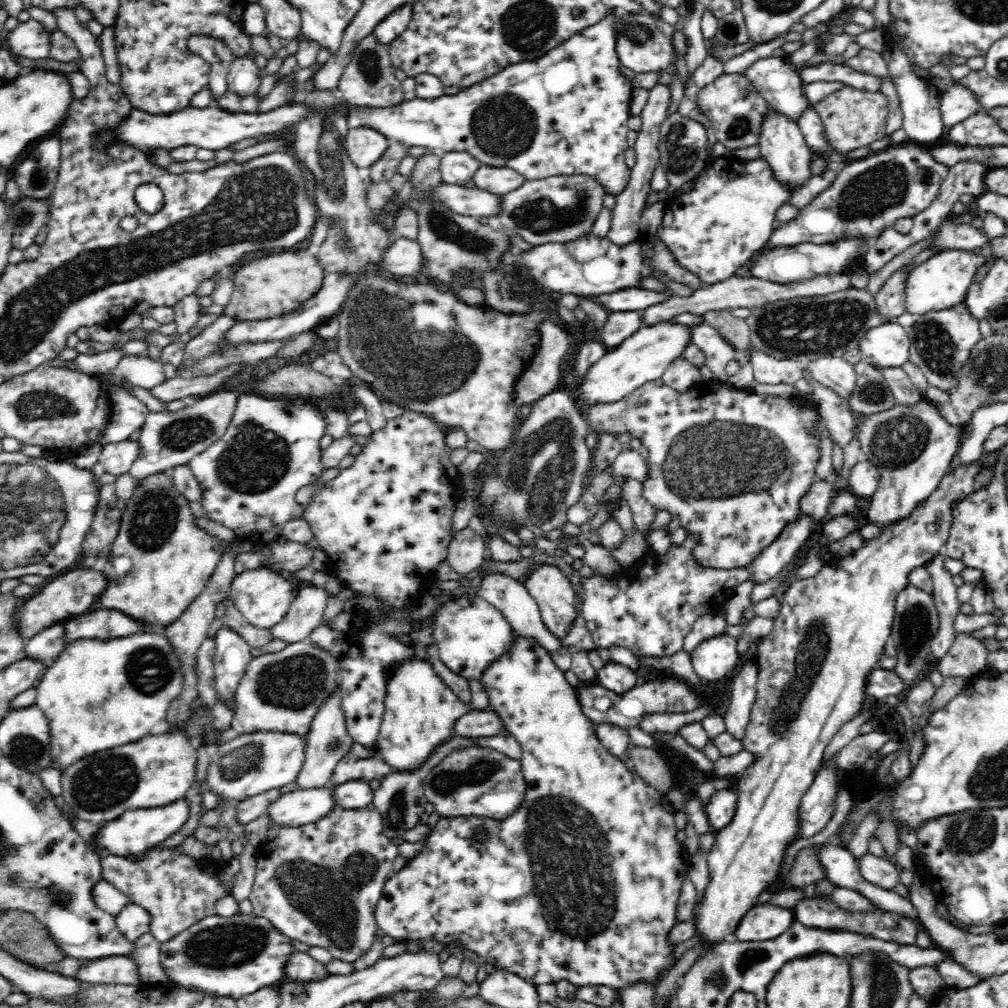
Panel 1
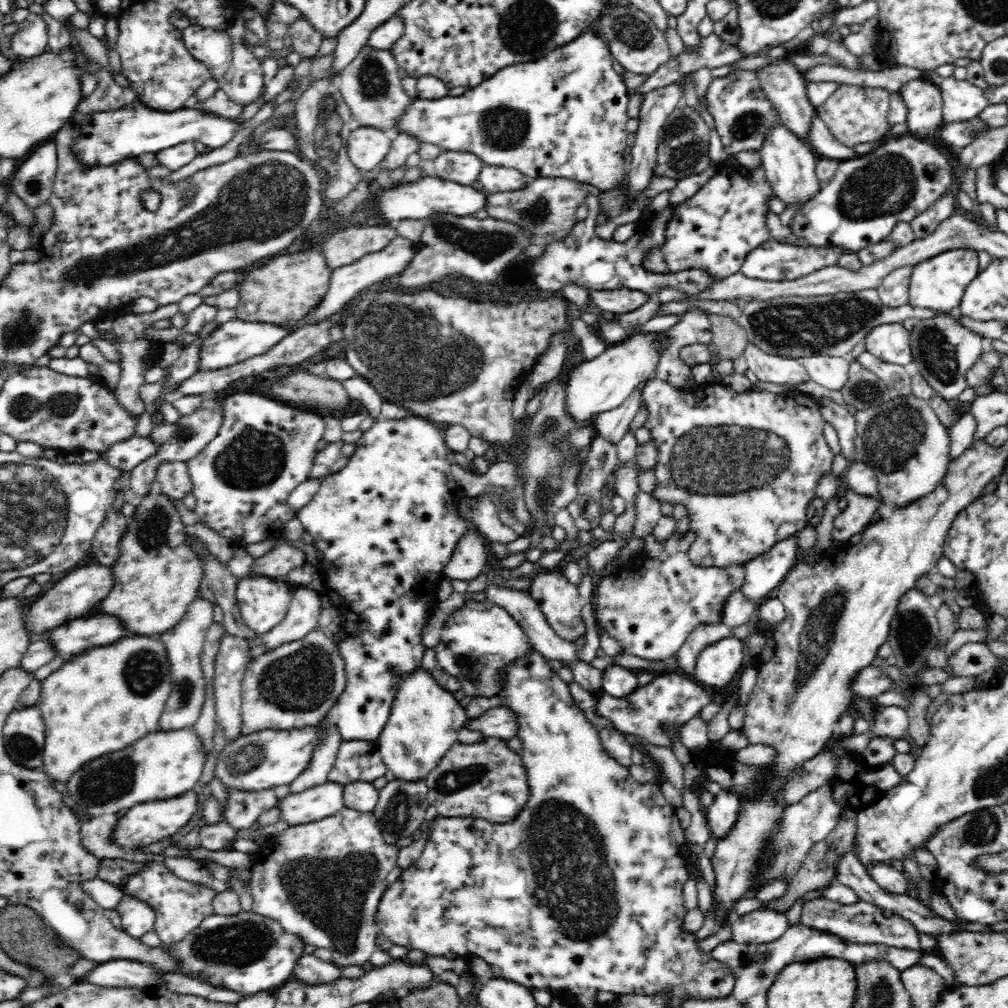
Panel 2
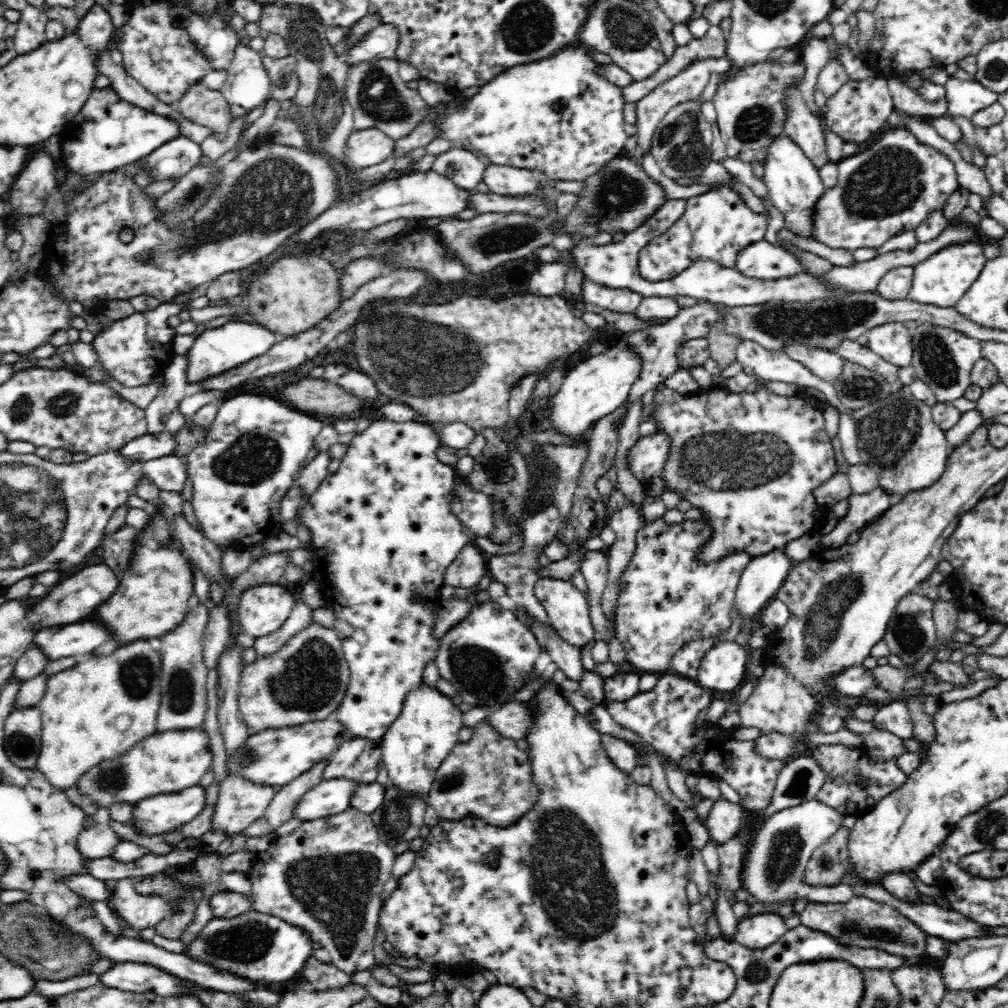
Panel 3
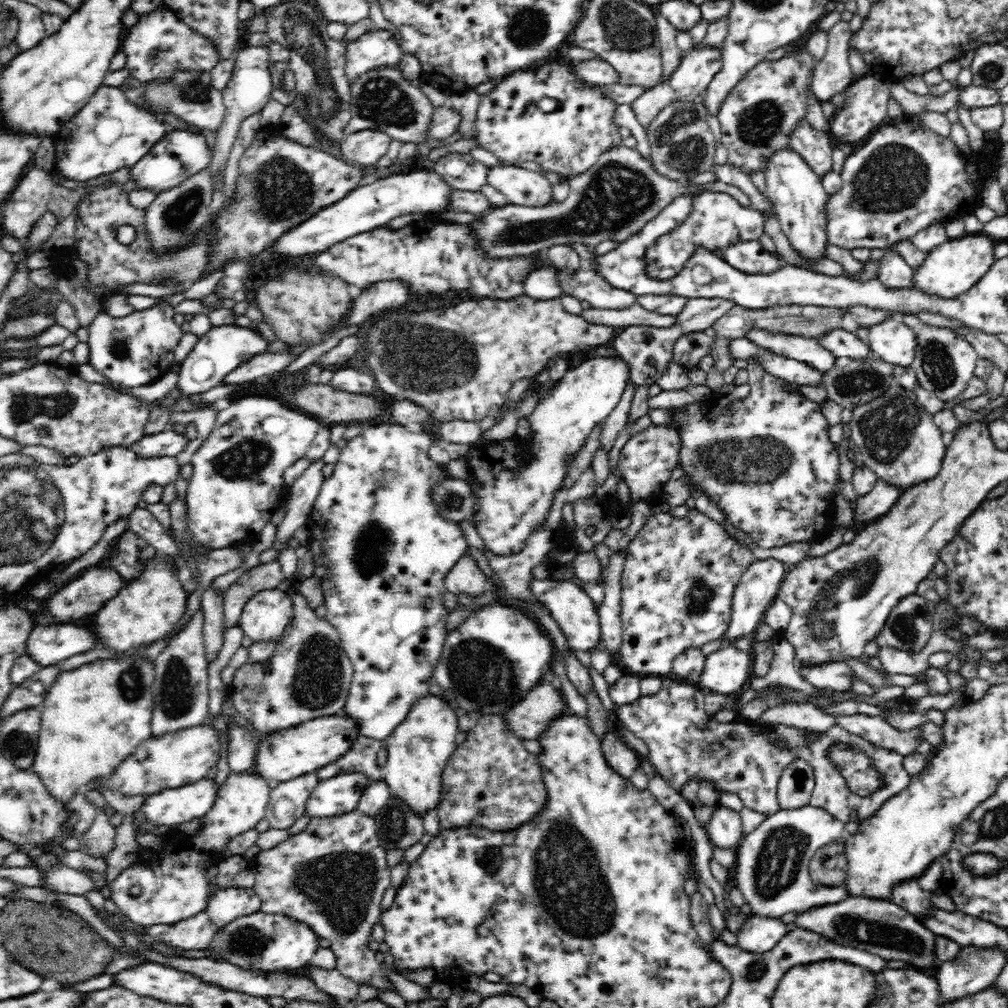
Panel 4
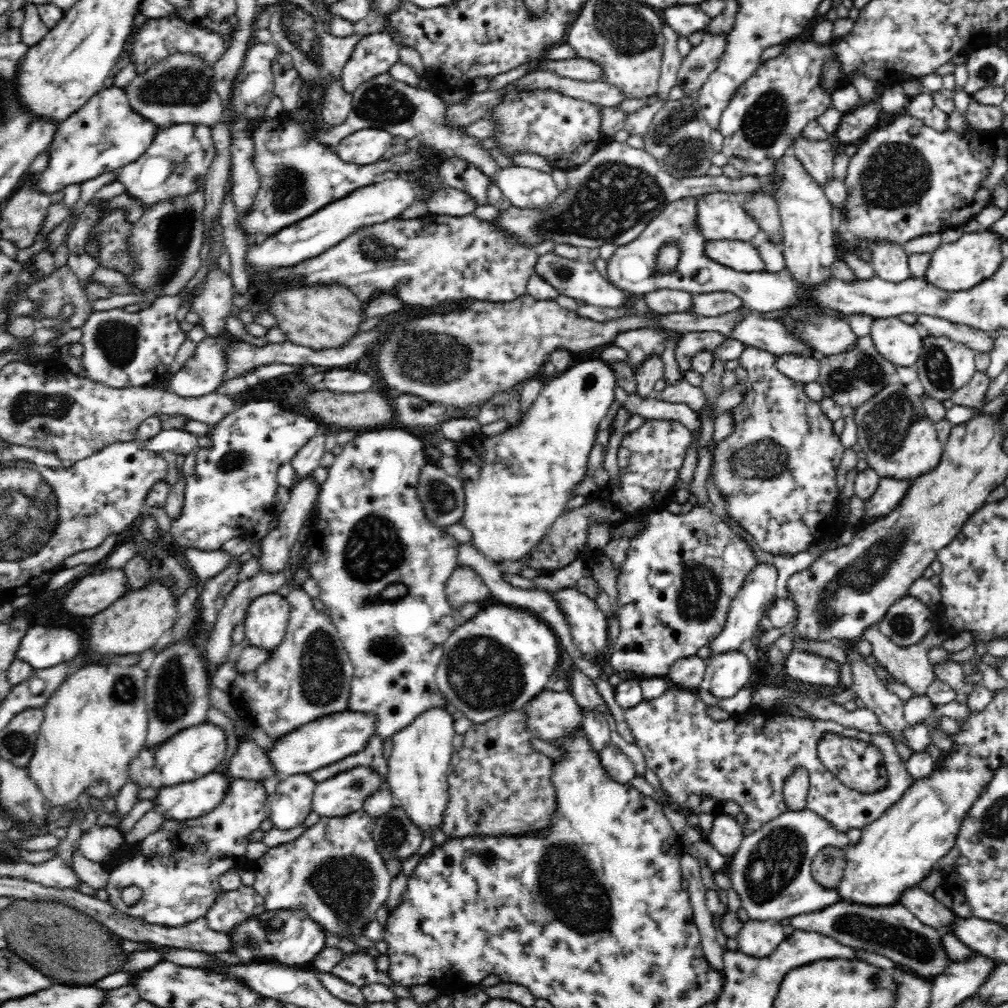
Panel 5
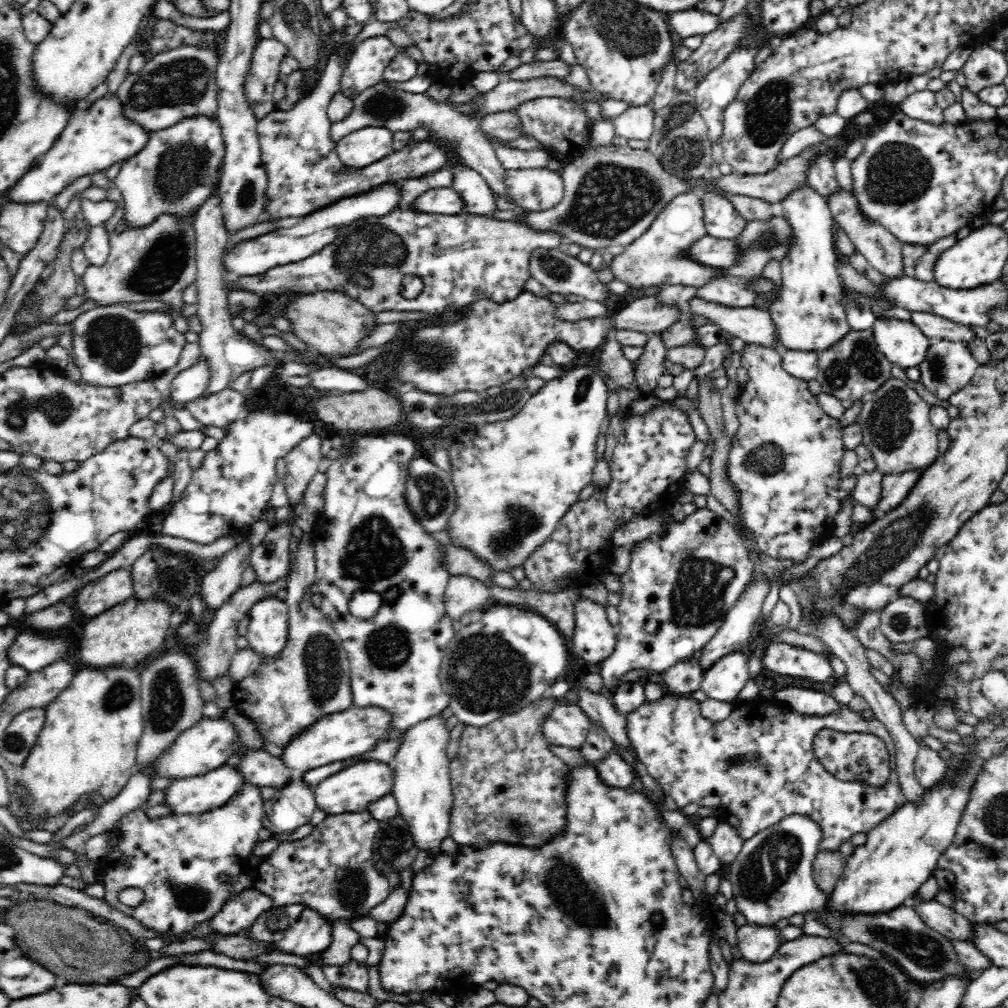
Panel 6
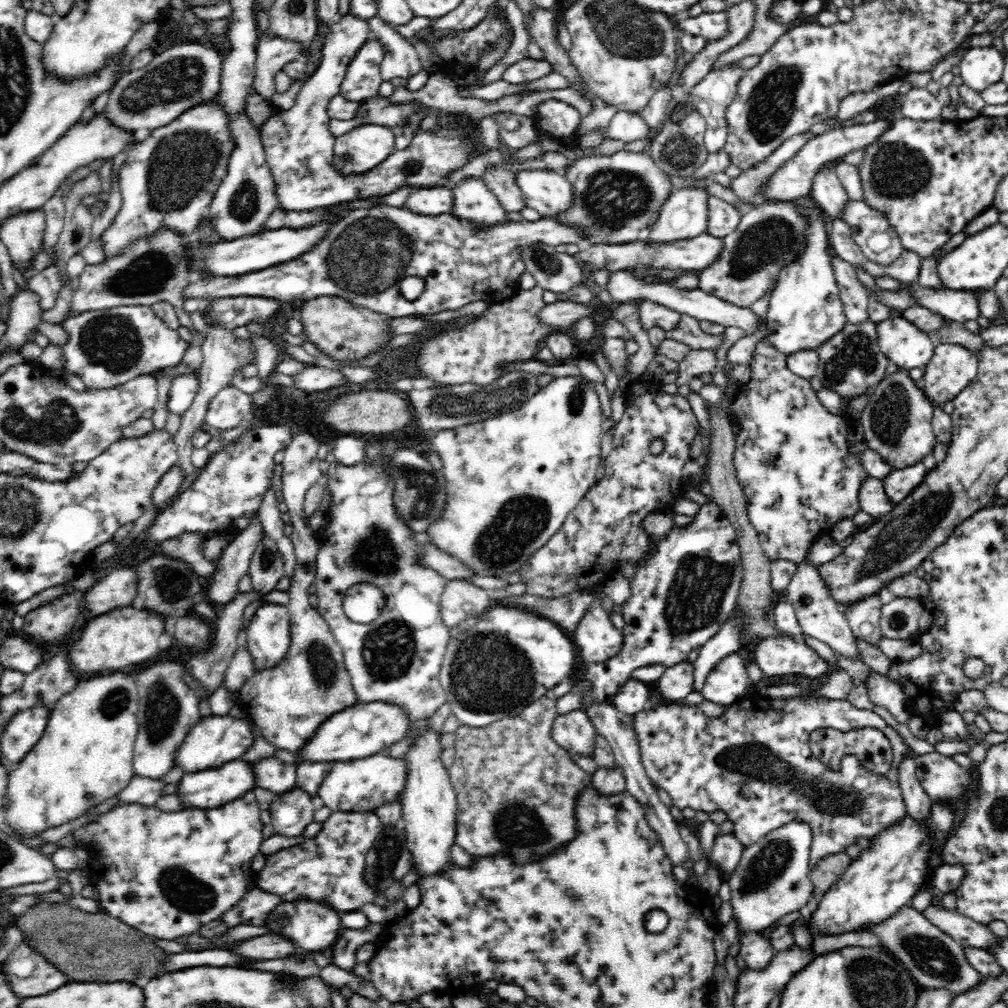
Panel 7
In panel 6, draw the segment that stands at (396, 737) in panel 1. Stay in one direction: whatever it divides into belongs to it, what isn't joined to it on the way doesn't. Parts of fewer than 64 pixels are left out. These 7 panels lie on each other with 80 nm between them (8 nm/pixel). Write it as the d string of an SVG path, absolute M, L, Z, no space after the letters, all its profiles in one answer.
M434 714L402 731L398 736L396 754L389 762L394 773L391 793L396 799L398 812L406 819L419 850L430 852L428 860L440 854L438 844L442 842L442 838L449 836L450 810L454 802L449 775L450 759L446 756L450 740L450 728L446 725L446 718Z

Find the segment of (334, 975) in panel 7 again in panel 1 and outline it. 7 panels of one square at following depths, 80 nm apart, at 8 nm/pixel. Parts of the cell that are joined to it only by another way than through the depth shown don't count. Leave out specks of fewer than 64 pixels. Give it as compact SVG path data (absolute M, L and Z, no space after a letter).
M372 804L364 808L334 807L318 822L281 827L276 838L256 846L255 880L249 900L253 915L266 918L282 935L310 946L327 948L333 958L352 963L370 950L379 930L375 908L381 899L398 848L384 832L383 818Z

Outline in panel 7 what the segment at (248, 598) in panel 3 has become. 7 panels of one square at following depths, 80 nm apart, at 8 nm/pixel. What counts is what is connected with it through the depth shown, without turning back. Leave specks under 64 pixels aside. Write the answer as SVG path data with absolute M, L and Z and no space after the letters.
M264 600L247 627L248 644L255 668L264 670L286 657L290 647L290 615L287 605Z

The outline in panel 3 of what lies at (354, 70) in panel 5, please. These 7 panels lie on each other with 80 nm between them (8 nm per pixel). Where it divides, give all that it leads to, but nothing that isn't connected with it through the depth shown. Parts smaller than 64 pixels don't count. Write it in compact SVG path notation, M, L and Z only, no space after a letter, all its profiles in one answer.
M382 23L381 26L368 32L358 46L354 46L348 54L347 65L373 59L397 59L396 50L399 44L400 31L396 24Z

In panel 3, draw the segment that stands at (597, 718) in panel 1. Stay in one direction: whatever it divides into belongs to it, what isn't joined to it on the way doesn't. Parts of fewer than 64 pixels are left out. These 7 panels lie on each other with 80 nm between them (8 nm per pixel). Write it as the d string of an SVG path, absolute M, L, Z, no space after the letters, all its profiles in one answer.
M669 671L659 675L651 690L640 691L622 702L606 699L604 707L622 727L638 734L655 750L677 760L679 768L688 774L708 774L726 781L740 795L740 805L746 812L760 811L770 804L777 776L787 760L760 757L754 751L754 741L736 741L732 737L734 729L706 723L694 733L696 716L703 714L712 700L708 689L698 682Z

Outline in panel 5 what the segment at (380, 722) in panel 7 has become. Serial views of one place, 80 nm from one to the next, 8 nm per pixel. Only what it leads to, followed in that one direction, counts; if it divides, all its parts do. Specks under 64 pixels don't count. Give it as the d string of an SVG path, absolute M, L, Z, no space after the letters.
M348 710L330 714L274 739L273 746L266 751L266 757L280 780L295 774L310 774L360 752L366 746L366 740L374 734L374 728L374 715Z

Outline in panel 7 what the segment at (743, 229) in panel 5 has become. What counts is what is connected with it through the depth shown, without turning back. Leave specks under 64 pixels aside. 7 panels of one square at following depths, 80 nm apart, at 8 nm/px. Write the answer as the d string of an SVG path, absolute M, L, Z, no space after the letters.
M709 195L707 233L710 236L723 239L726 235L737 229L741 213L729 202L716 196Z

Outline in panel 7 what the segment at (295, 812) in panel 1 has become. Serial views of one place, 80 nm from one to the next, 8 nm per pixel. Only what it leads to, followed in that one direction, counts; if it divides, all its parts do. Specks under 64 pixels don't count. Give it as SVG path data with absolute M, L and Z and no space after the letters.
M382 753L351 761L335 761L334 768L326 775L316 794L316 801L319 806L342 813L365 813L384 802L399 802L407 780L406 770L408 767L404 759Z

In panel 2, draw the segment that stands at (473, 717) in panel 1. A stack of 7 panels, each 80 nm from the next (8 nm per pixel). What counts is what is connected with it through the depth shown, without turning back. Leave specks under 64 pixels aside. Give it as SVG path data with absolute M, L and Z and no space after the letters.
M494 707L480 716L466 718L462 728L480 732L484 737L496 737L504 741L516 736L516 717L508 707Z

